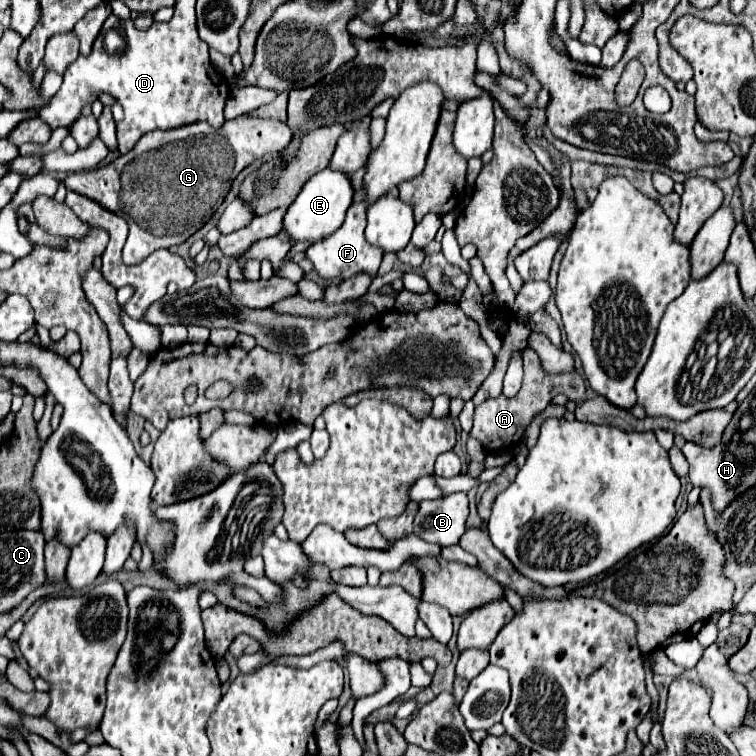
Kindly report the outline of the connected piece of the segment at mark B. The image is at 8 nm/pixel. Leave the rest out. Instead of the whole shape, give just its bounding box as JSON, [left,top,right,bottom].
[415,494,467,548]

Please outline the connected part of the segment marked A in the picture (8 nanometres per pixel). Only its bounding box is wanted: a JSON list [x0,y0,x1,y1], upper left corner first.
[471,346,585,452]

